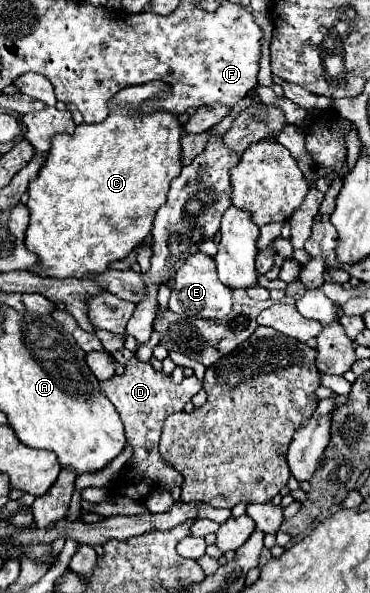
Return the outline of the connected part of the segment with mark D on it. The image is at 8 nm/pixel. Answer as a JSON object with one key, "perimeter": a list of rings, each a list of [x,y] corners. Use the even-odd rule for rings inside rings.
{"perimeter":[[[131,357],[125,363],[125,373],[123,375],[115,375],[115,377],[103,381],[99,387],[101,387],[103,395],[107,395],[107,399],[119,411],[123,427],[125,427],[127,445],[133,447],[133,455],[131,455],[131,459],[125,465],[125,469],[129,469],[125,473],[132,480],[123,483],[122,481],[116,481],[114,494],[139,501],[145,499],[146,496],[148,497],[150,492],[171,491],[175,485],[181,487],[181,483],[183,483],[181,473],[161,459],[157,443],[159,443],[163,421],[167,419],[167,415],[171,415],[175,411],[183,411],[185,403],[195,393],[199,393],[203,383],[195,375],[185,377],[181,383],[173,383],[167,373],[155,371],[149,361],[139,361],[137,357]],[[142,483],[147,483],[145,484],[145,489],[142,489],[142,486],[144,486]]]}

